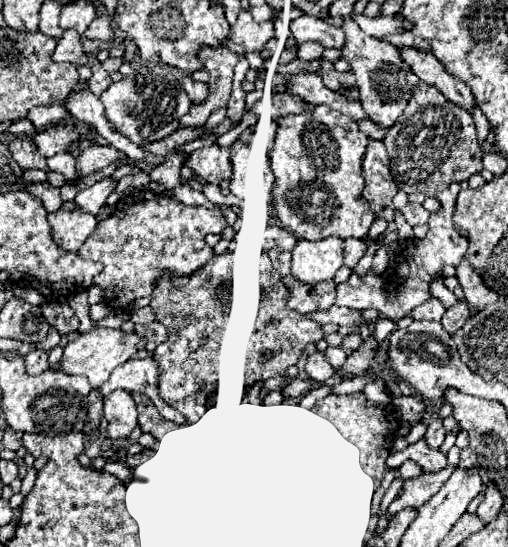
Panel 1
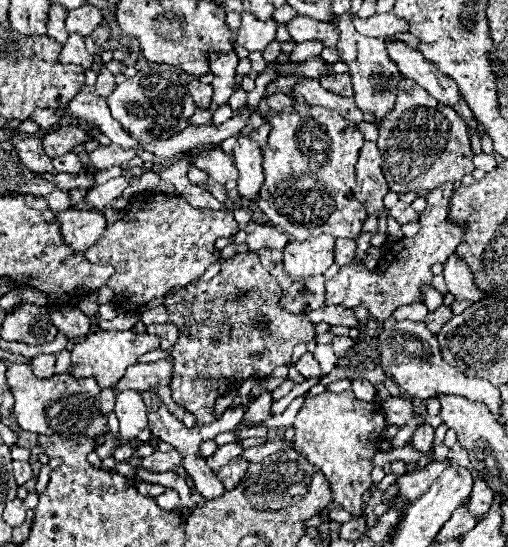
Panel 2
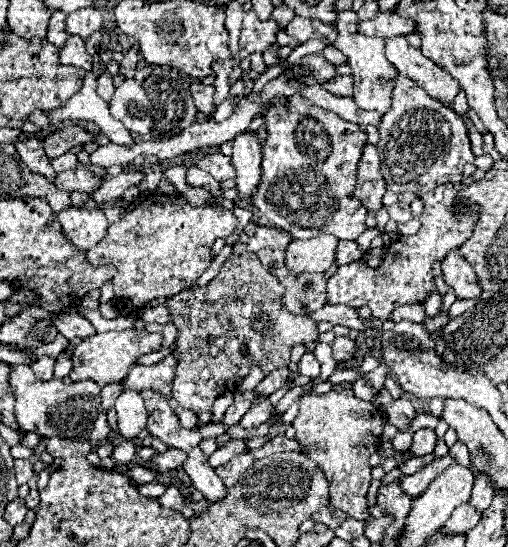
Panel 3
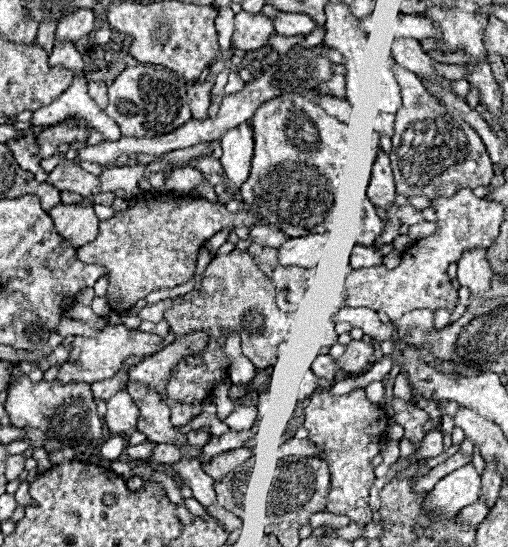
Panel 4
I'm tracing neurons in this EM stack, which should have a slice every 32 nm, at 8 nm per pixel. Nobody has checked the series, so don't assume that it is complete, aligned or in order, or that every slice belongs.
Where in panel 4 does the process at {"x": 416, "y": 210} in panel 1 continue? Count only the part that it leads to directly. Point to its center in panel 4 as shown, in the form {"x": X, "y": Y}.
{"x": 409, "y": 216}

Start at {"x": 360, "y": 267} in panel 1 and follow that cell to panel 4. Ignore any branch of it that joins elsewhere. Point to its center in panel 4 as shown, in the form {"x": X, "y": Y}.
{"x": 391, "y": 232}

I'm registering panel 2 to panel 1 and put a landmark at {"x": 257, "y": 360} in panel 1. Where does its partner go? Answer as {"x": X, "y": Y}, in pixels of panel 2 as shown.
{"x": 246, "y": 359}

